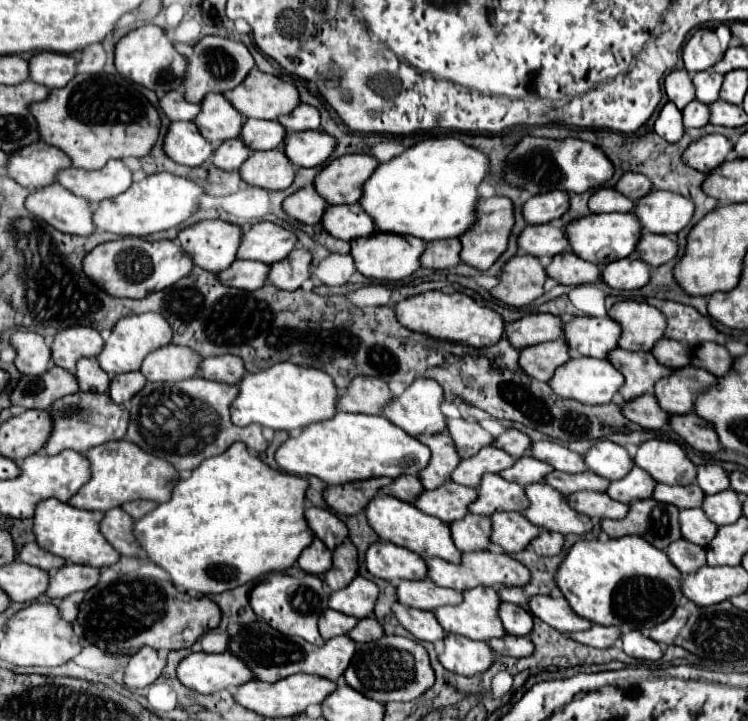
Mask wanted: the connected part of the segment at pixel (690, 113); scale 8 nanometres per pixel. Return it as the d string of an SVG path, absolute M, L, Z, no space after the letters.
M692 100L684 110L684 126L686 128L702 128L710 120L710 108L698 100Z

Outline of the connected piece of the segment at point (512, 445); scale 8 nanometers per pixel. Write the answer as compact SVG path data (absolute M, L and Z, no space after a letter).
M510 428L510 430L506 430L506 434L496 438L496 446L514 458L522 458L526 454L528 446L532 446L532 440L524 432Z

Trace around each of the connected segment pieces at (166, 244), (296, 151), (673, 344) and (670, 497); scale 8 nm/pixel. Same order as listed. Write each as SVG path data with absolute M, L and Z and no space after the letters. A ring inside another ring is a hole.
M120 238L116 242L104 242L98 244L94 250L90 250L84 260L84 274L92 278L104 290L106 294L114 298L144 298L150 292L164 290L184 278L192 270L192 260L188 260L188 254L182 252L178 242L172 240L158 240L148 242L144 238ZM150 262L152 262L152 274L150 274Z
M322 130L288 132L284 136L284 154L288 160L302 168L324 164L336 148L336 140Z
M662 338L662 342L658 342L652 348L652 354L658 362L664 362L664 366L672 366L672 368L682 368L692 364L692 352L688 346L676 342L676 340L668 340Z
M658 484L656 490L654 490L654 498L656 500L674 504L680 510L700 508L704 496L706 494L696 484L690 484L690 486L666 486L666 484Z

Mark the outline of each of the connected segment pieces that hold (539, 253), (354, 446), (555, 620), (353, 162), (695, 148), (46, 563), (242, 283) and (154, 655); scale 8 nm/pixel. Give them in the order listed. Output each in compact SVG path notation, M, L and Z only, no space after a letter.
M554 224L526 226L518 236L518 248L536 258L552 258L568 248L564 228Z
M338 412L332 420L304 428L300 436L288 438L276 452L276 462L284 472L300 476L318 476L330 486L380 476L416 476L420 470L424 470L428 458L428 446L406 434L388 418L348 412Z
M534 596L530 600L530 612L562 634L572 634L572 632L582 632L592 628L592 624L586 618L578 618L578 614L570 610L568 600L564 598Z
M346 154L332 160L314 178L314 188L328 204L354 204L362 196L364 182L378 168L378 160L370 154Z
M706 134L694 140L682 154L684 164L690 168L710 174L716 166L726 162L728 154L732 152L732 142L722 134Z
M26 544L20 548L18 558L30 566L38 566L46 572L50 572L50 552L40 548L38 544Z
M236 260L236 262L232 262L230 270L222 270L218 274L218 278L226 286L234 286L234 288L242 288L242 290L258 290L268 280L268 266L264 262Z
M142 648L134 656L130 656L130 662L128 662L126 674L124 674L124 684L130 690L146 688L152 682L156 682L156 678L162 674L164 668L166 668L164 652L158 652L152 648Z

